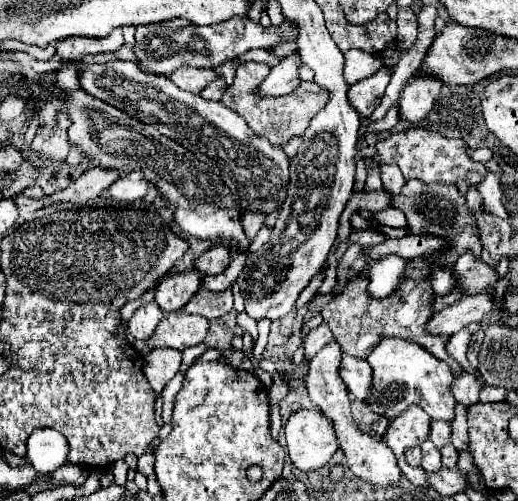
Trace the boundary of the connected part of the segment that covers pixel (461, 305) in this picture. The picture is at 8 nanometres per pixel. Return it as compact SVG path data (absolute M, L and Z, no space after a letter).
M476 293L476 295L464 295L454 305L444 307L438 311L426 329L434 335L454 335L456 331L468 327L470 323L482 321L490 311L494 309L494 297L488 293Z

